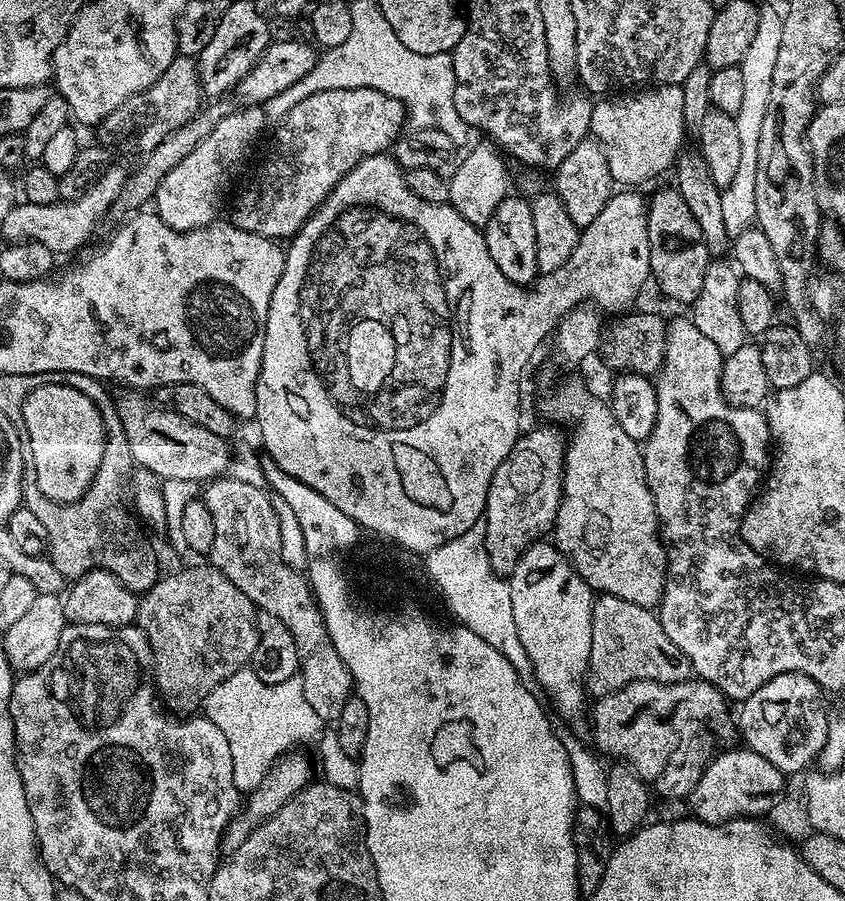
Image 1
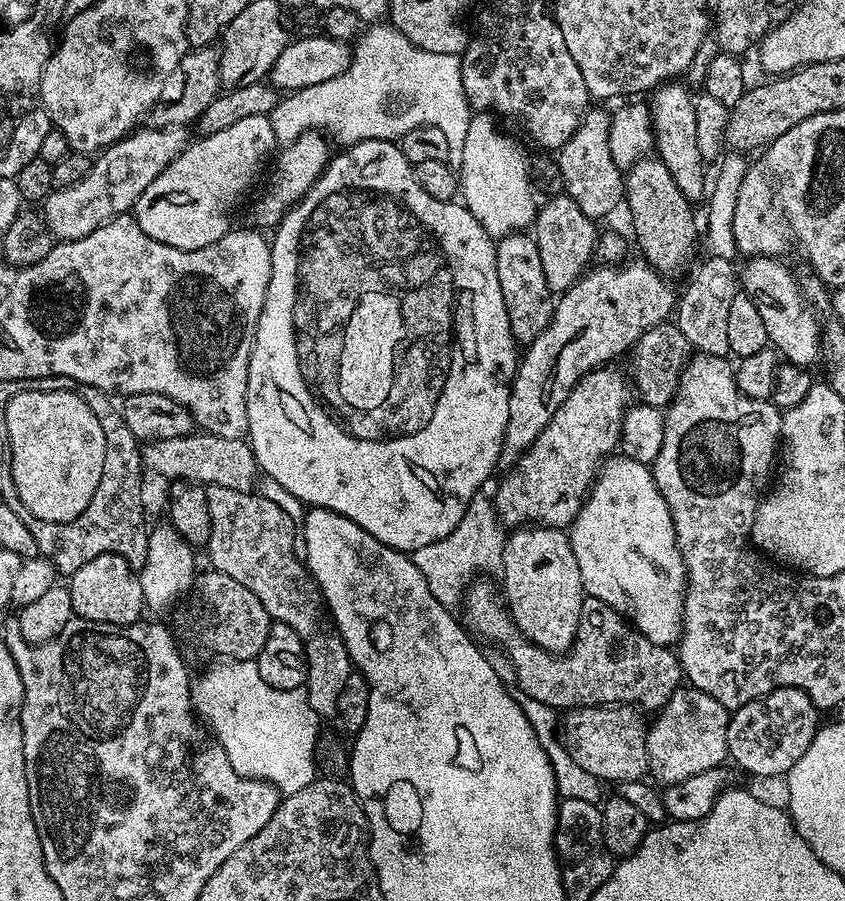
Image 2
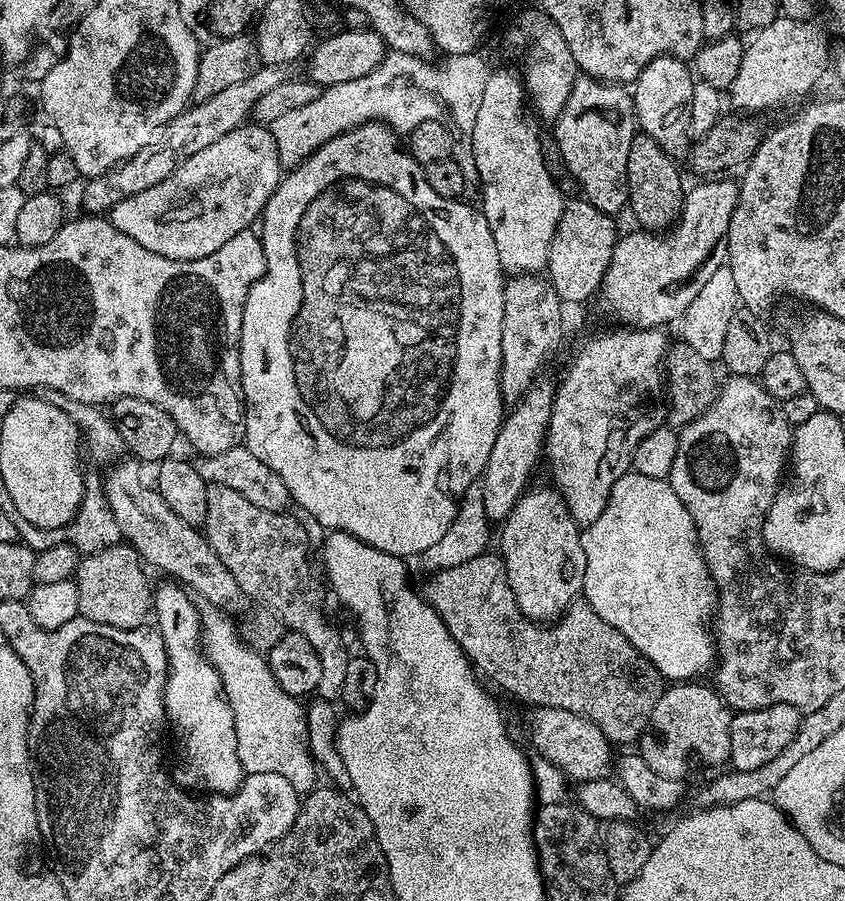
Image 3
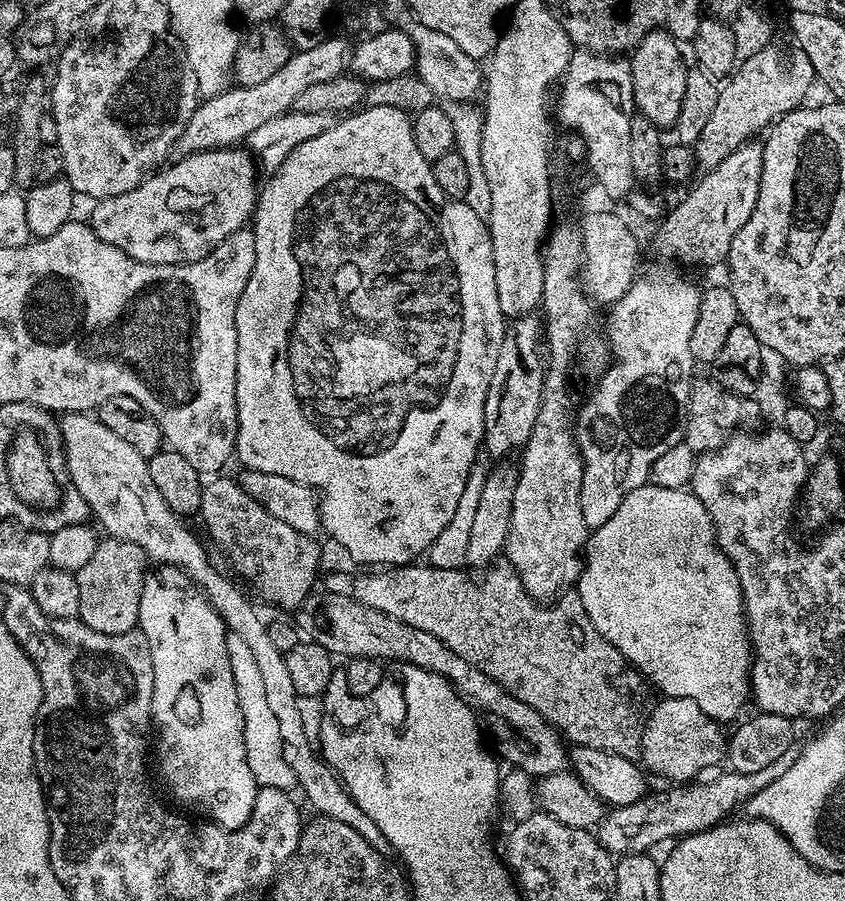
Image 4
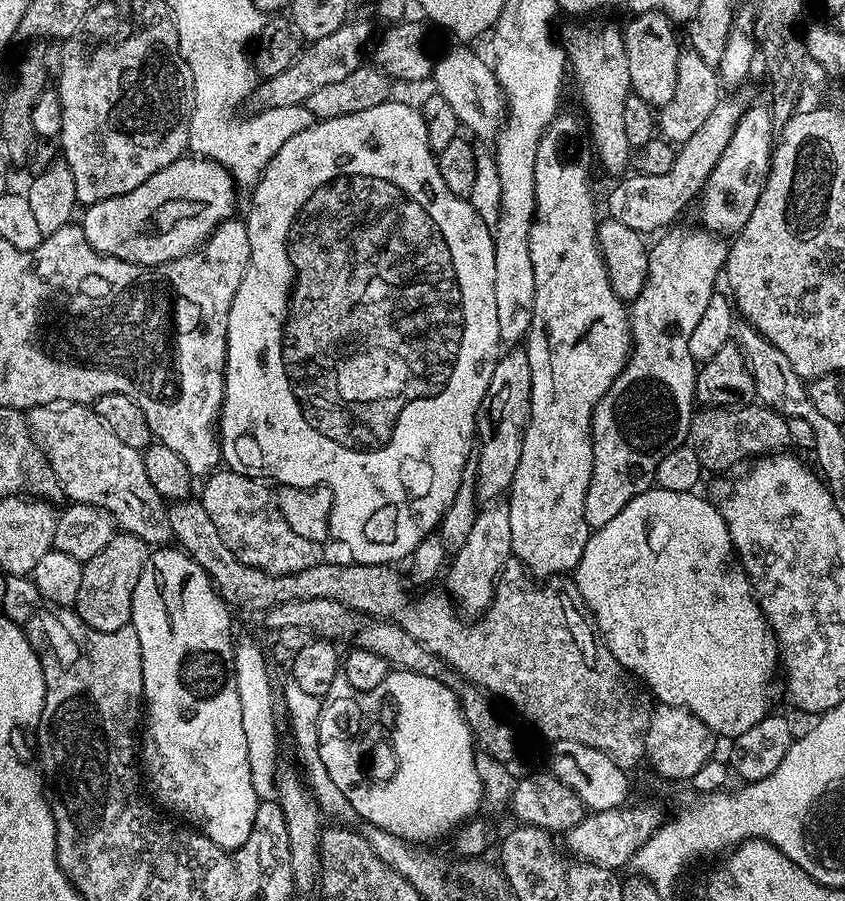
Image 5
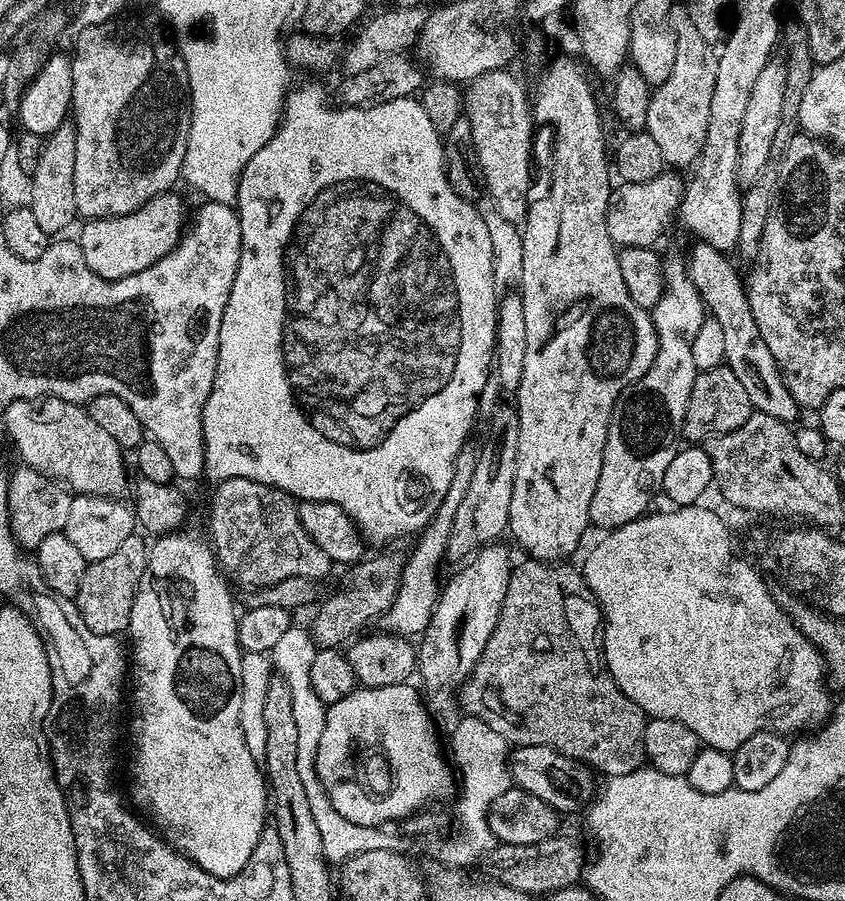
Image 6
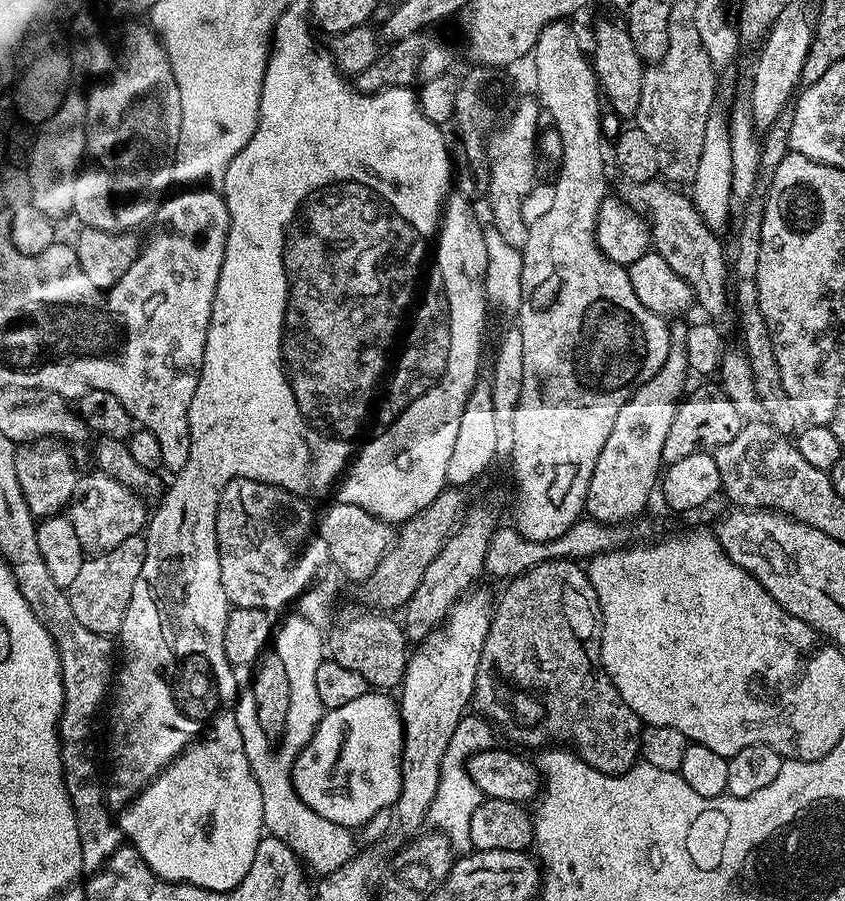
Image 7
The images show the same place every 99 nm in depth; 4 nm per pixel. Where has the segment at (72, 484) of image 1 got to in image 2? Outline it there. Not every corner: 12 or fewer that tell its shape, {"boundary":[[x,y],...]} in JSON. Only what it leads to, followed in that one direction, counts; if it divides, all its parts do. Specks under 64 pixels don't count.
{"boundary":[[77,391],[2,413],[13,489],[68,524],[101,482],[108,436]]}

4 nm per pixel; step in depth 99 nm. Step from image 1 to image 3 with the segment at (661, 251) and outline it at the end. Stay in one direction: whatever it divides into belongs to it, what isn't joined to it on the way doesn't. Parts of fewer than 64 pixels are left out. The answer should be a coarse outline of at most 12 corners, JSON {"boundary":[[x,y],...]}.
{"boundary":[[638,134],[630,142],[628,208],[659,233],[680,218],[677,161]]}

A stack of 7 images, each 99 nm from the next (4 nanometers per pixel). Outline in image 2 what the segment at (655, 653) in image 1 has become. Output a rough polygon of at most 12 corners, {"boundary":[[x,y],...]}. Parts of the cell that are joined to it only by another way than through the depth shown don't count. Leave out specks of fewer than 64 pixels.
{"boundary":[[488,580],[462,620],[508,655],[524,696],[557,710],[660,710],[685,675],[585,595],[557,655],[525,638]]}

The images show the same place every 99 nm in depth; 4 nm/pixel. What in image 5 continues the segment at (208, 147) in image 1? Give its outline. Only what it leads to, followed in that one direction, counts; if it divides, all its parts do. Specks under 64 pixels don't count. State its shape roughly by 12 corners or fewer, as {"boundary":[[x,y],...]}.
{"boundary":[[188,156],[87,205],[86,242],[131,264],[199,249],[235,215],[227,168]]}

